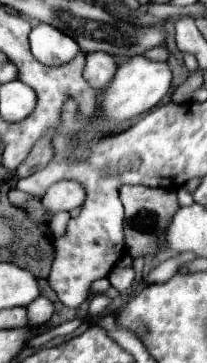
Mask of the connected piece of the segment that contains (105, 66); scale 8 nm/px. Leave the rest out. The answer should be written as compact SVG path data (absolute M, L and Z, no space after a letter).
M88 53L86 55L86 67L84 67L84 77L94 89L106 89L110 79L116 75L118 61L116 57L108 53Z

